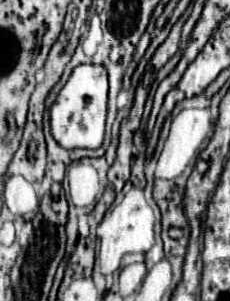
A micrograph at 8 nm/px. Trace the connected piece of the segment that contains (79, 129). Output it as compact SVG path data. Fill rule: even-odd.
M80 64L72 70L68 82L60 90L50 108L52 136L62 148L100 148L104 140L108 102L108 72L102 64Z

